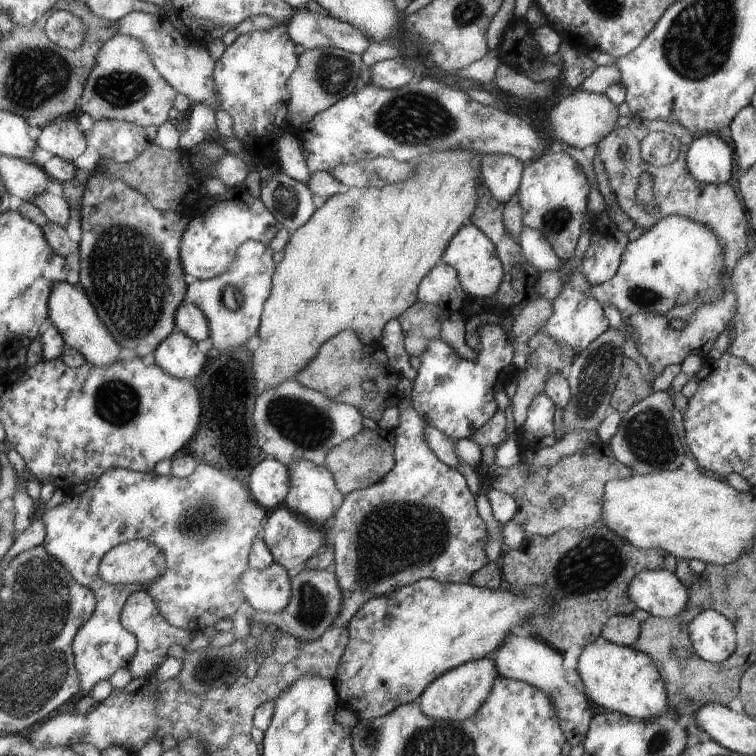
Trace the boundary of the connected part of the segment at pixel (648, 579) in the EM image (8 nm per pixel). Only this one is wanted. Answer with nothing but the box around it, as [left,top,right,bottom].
[629,567,690,619]

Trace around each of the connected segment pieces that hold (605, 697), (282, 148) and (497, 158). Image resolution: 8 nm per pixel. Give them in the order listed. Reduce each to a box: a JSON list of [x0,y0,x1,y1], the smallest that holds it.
[[576,640,677,720],[277,130,311,185],[479,153,526,203]]

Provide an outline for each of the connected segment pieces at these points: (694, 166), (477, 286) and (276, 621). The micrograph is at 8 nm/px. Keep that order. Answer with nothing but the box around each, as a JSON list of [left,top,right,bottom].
[[687,133,734,184],[441,222,504,300],[250,565,344,642]]

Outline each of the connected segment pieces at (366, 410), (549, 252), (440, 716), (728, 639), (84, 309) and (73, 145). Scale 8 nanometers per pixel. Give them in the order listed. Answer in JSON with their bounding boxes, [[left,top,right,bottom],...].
[[296,331,404,423],[519,224,563,273],[417,657,500,722],[689,609,737,663],[49,281,122,367],[37,118,89,162]]

